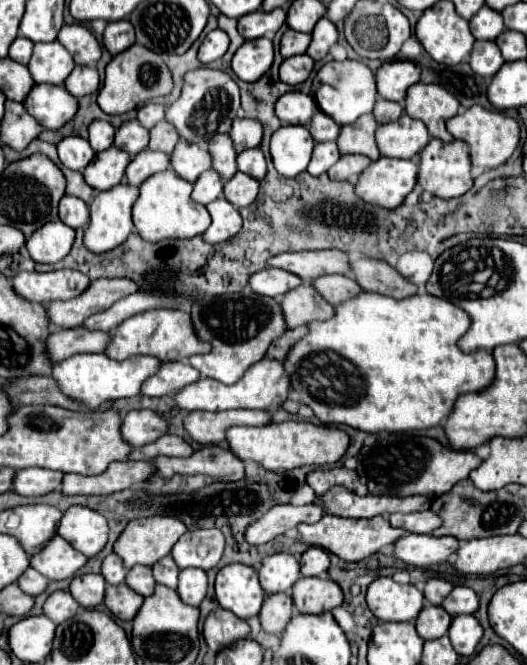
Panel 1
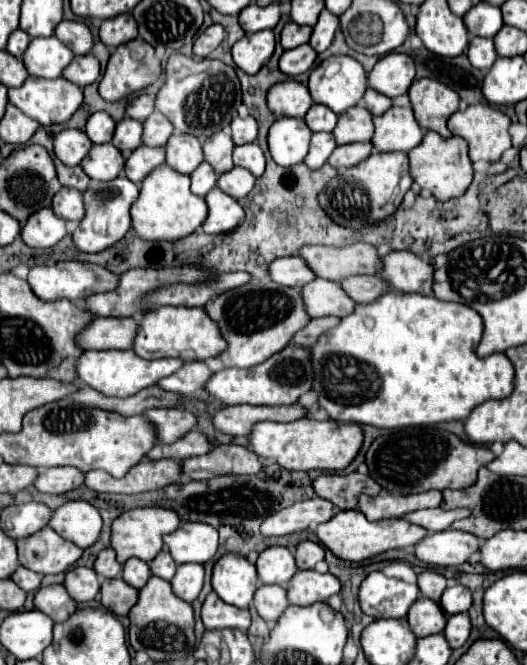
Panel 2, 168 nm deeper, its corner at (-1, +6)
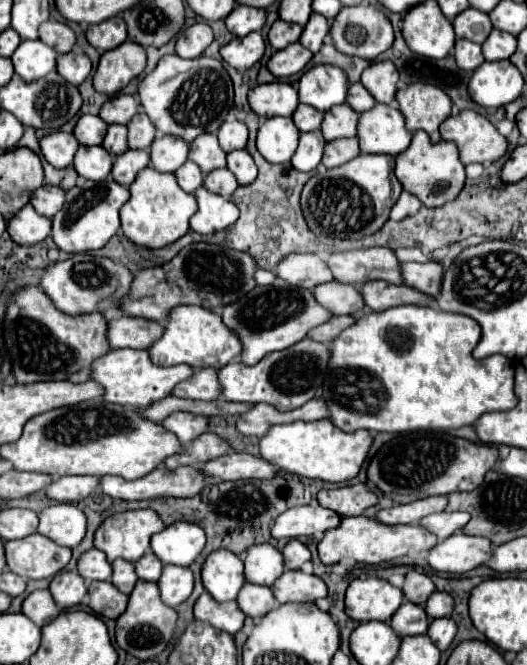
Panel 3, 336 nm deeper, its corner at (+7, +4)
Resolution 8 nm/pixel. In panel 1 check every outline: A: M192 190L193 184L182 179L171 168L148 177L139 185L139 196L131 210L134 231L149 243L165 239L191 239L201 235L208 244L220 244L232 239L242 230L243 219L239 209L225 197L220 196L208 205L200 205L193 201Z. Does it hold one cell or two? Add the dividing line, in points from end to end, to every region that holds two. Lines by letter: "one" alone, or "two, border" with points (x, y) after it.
A: two, border (205, 205), (210, 216), (210, 223), (201, 233), (201, 236)

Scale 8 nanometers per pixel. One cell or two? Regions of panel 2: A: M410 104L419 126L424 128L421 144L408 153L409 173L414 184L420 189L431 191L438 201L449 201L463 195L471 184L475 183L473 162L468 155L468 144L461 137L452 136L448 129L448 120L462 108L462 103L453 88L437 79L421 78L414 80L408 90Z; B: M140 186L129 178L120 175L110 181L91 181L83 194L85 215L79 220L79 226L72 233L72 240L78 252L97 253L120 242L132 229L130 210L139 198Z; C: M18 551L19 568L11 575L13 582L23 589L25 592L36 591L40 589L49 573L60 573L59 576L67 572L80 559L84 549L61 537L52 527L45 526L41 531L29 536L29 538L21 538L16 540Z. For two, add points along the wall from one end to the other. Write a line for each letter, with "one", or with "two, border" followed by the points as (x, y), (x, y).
A: two, border (425, 131), (427, 129), (434, 130), (445, 138), (451, 136)
B: one
C: two, border (20, 566), (40, 572), (46, 577)

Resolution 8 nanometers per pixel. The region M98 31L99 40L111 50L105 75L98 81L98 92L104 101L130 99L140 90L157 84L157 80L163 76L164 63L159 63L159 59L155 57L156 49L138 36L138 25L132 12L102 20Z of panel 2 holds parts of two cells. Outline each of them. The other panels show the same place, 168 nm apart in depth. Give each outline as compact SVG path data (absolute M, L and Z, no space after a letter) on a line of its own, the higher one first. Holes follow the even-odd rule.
M132 12L102 20L98 31L99 40L111 51L138 37Z
M141 37L128 41L111 51L105 75L98 81L98 92L104 101L116 102L122 99L130 99L142 89L152 84L157 84L157 80L163 76L163 61L155 57L156 49L146 43Z

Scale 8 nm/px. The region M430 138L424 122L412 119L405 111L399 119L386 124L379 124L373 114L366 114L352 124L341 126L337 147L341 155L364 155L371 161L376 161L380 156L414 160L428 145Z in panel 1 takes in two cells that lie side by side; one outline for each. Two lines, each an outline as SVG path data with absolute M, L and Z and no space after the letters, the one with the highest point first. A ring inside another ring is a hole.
M406 112L386 124L378 124L375 140L382 157L414 160L428 145L431 136L424 122L412 119Z
M366 114L354 123L341 126L337 147L341 155L364 155L371 161L381 156L375 140L378 121L373 114Z

